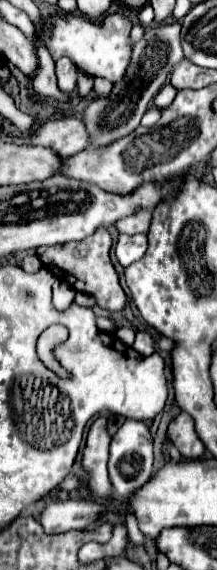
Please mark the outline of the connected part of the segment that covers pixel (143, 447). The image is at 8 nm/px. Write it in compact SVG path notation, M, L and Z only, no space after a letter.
M128 419L112 437L110 443L110 459L108 459L108 475L112 483L114 497L118 499L128 499L146 479L152 475L152 463L154 463L154 453L152 453L152 435L146 423Z

